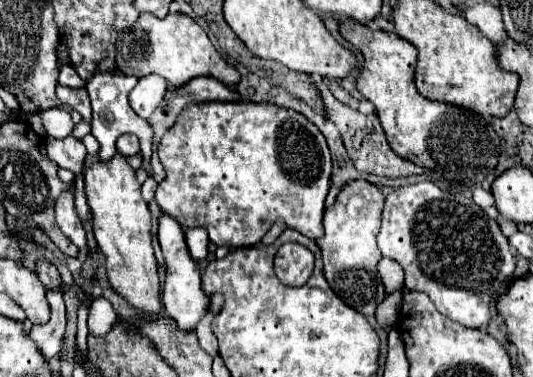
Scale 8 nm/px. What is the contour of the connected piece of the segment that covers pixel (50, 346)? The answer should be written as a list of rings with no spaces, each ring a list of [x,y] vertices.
[[[48,291],[46,293],[48,303],[50,303],[50,321],[44,325],[34,325],[30,331],[30,337],[38,345],[38,349],[44,353],[46,361],[52,361],[54,355],[58,355],[62,337],[64,337],[64,327],[66,327],[66,311],[64,311],[64,299],[62,291]]]

